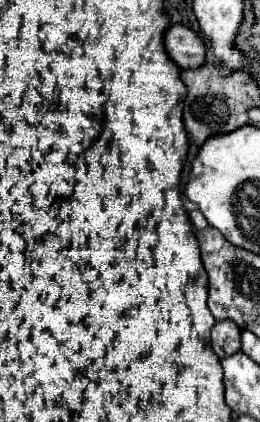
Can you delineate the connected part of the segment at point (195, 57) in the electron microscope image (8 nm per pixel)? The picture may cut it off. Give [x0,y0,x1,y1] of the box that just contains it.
[164,24,204,68]

